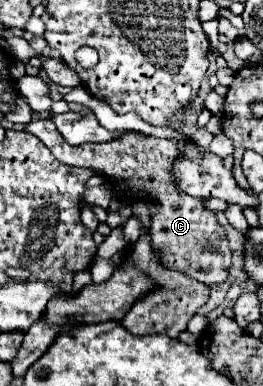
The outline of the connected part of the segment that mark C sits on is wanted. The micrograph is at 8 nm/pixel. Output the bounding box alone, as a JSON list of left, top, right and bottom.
[25,120,231,286]

